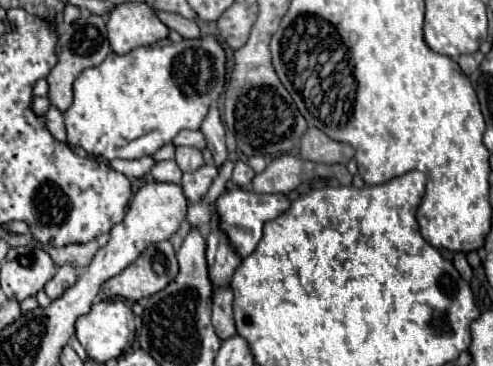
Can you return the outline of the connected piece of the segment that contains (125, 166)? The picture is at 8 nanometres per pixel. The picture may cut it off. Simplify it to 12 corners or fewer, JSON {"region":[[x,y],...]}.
{"region":[[153,158],[111,160],[125,176],[145,176],[153,168]]}

